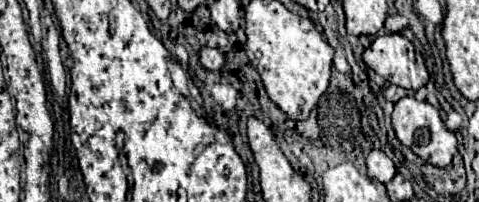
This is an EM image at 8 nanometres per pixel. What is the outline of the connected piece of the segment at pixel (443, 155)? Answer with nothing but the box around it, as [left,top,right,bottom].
[391,96,457,168]

